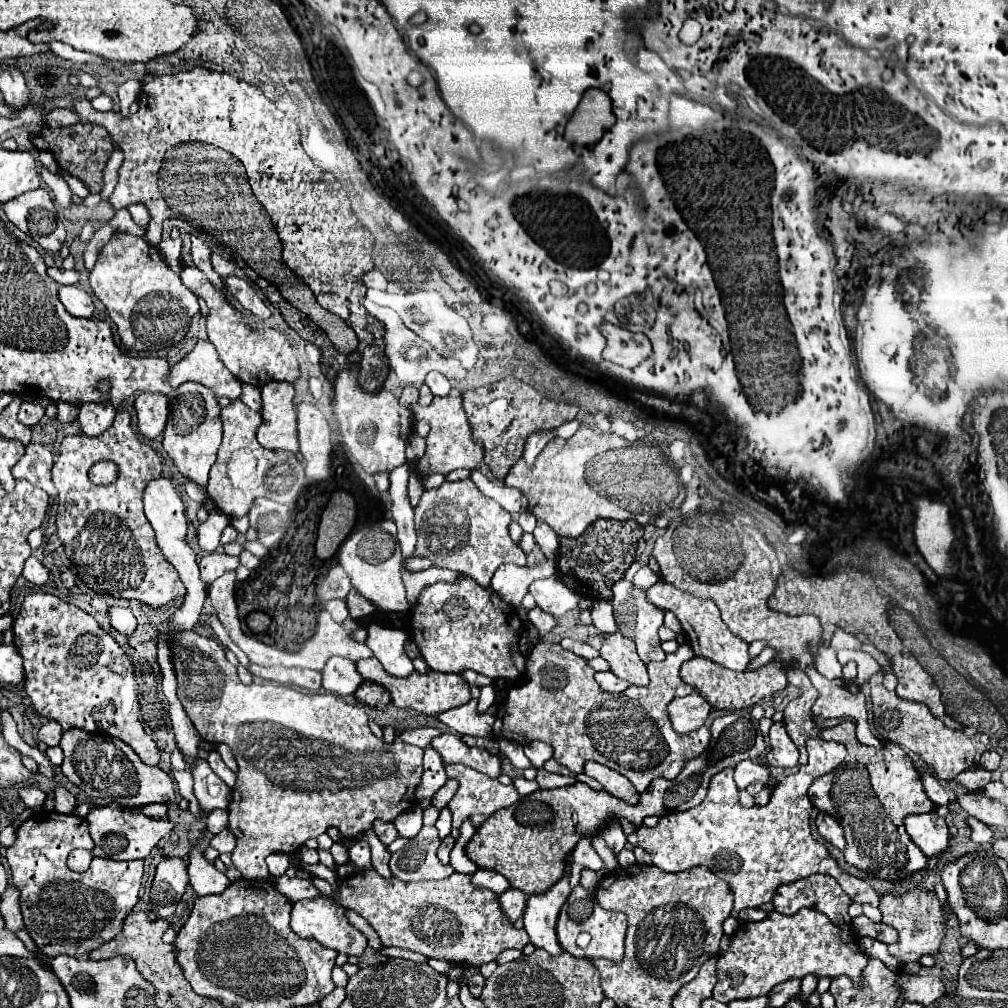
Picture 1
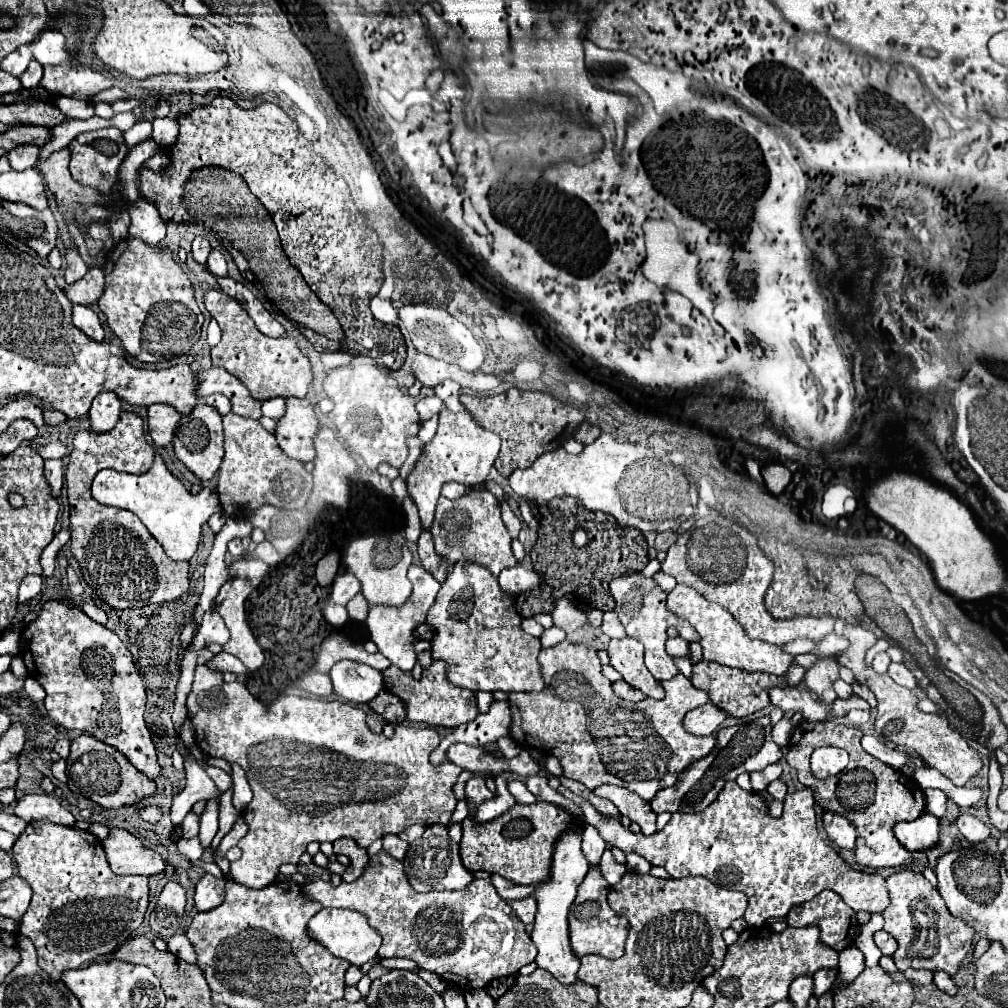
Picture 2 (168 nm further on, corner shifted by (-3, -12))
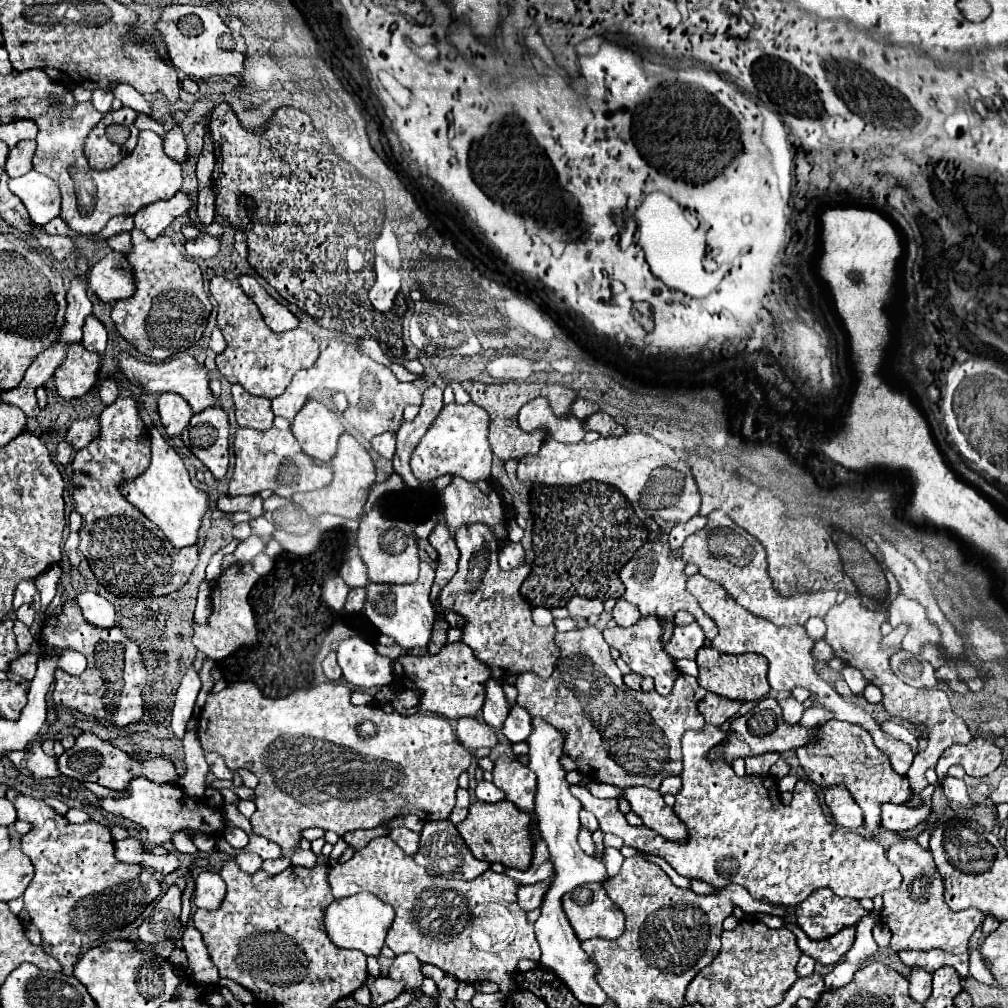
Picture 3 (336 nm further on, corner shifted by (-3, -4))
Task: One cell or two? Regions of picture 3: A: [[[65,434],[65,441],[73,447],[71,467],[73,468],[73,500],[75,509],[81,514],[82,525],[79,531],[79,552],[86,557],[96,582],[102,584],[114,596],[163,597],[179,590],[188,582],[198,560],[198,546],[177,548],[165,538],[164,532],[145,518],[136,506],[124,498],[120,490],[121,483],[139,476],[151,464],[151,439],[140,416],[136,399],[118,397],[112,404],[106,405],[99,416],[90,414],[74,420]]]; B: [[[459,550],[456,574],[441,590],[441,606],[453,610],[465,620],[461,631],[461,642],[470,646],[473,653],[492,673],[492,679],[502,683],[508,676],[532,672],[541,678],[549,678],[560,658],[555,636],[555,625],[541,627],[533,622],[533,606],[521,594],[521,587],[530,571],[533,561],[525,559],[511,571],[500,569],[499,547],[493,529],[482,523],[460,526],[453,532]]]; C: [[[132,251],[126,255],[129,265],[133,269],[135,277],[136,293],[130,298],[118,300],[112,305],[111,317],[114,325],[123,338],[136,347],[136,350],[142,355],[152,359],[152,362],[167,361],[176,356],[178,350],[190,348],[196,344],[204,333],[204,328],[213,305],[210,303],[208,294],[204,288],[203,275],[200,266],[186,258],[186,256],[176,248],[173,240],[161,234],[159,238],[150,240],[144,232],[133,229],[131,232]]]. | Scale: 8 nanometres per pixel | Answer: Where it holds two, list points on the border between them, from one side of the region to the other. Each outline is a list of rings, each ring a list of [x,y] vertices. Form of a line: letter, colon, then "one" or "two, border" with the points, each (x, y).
A: two, border (99, 416), (98, 436), (82, 449), (74, 452)
B: one
C: one

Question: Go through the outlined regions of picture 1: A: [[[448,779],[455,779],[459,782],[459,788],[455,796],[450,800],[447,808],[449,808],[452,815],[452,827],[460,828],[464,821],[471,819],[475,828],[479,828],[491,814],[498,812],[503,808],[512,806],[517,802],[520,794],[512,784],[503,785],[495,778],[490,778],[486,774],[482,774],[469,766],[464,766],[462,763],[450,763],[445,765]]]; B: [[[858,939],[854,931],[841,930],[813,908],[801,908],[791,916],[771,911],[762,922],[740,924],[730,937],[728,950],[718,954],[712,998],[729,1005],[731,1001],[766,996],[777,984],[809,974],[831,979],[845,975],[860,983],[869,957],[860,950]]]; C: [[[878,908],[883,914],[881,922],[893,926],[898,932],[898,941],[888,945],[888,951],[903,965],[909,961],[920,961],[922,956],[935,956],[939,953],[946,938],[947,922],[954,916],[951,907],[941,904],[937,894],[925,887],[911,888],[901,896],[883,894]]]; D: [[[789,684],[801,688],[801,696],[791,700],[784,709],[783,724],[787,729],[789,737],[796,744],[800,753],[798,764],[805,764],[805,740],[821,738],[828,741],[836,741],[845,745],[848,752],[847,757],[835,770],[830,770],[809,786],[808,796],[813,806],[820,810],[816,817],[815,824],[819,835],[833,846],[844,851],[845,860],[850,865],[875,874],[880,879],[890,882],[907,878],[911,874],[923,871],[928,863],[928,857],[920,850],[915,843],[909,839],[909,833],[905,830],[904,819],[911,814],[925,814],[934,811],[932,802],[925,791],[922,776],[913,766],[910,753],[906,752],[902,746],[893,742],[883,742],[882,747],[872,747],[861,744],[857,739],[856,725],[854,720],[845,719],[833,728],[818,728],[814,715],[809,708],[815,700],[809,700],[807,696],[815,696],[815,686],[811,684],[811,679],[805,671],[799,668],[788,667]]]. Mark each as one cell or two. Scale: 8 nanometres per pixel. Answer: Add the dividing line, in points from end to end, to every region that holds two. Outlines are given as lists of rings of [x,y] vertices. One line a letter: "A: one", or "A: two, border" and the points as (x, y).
A: one
B: one
C: one
D: two, border (820, 812), (824, 811), (831, 814), (840, 823), (845, 839), (844, 850)

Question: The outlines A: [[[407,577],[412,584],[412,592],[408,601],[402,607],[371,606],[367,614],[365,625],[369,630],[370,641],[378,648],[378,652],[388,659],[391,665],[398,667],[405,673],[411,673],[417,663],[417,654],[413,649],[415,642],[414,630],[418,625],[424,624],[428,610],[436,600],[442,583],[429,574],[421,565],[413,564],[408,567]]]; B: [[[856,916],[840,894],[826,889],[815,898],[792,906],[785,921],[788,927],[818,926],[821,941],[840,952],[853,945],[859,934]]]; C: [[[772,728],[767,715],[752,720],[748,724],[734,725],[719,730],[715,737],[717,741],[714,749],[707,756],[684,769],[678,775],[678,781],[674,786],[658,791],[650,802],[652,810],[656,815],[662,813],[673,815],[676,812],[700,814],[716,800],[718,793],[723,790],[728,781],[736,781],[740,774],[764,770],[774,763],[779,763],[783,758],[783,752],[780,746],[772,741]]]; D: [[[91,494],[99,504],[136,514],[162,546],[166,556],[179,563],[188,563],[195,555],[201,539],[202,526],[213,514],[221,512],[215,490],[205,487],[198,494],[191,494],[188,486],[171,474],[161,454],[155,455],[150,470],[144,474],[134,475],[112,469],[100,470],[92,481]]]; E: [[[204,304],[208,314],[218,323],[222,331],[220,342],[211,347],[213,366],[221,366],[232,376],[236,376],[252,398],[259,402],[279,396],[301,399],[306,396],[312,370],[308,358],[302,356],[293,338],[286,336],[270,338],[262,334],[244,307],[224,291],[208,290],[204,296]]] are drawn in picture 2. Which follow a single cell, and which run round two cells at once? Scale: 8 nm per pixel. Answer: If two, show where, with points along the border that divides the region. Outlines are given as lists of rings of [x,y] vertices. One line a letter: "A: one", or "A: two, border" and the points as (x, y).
A: one
B: one
C: one
D: one
E: one

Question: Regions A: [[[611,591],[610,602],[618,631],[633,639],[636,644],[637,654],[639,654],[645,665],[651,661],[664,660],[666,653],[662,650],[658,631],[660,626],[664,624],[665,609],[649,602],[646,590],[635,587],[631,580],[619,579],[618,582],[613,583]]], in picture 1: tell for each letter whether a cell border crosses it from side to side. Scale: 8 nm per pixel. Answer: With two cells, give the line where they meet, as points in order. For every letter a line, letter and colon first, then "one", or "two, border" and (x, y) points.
A: one

